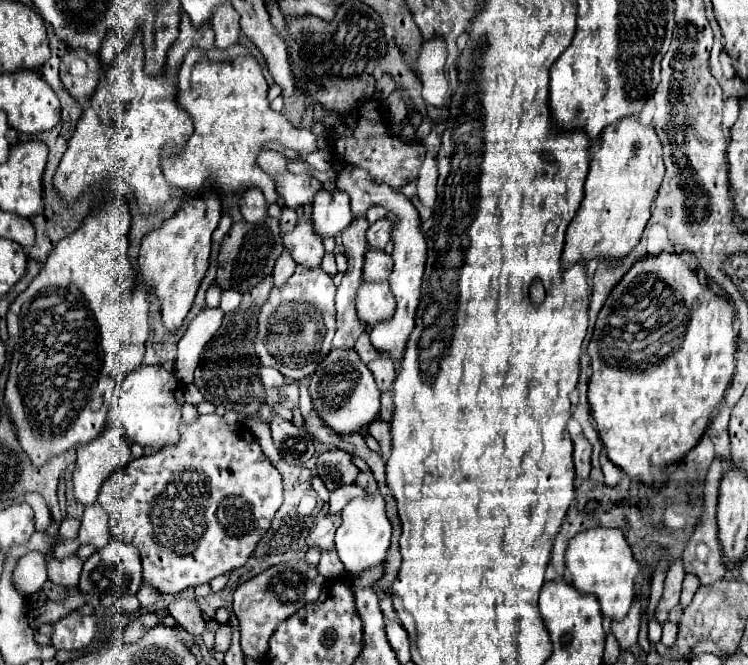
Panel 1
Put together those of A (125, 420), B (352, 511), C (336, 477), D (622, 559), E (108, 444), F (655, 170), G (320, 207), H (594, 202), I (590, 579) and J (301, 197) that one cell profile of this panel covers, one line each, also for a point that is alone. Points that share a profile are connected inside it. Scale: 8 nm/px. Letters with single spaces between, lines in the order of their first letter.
A
B
C
D I
E
F H
G
J

